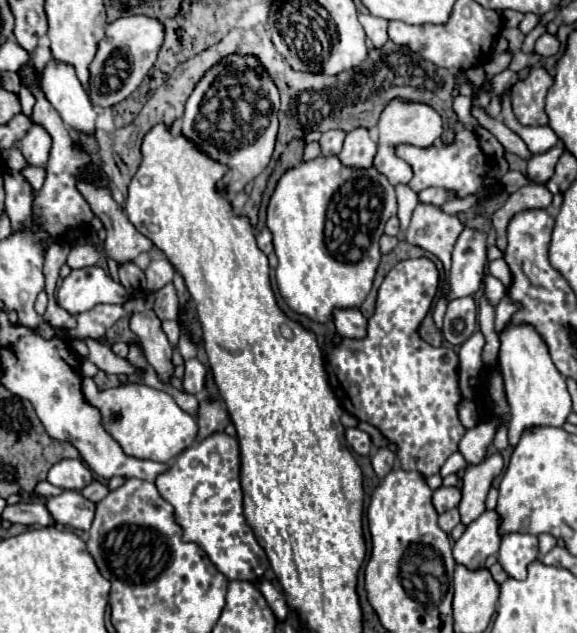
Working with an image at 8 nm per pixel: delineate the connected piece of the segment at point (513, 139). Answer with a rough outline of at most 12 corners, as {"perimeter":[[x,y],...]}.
{"perimeter":[[473,105],[471,113],[507,151],[529,161],[533,157],[517,133],[501,119],[491,119]]}

